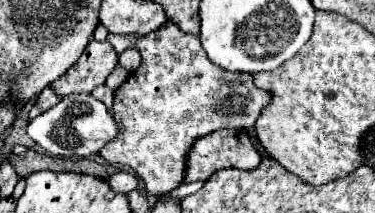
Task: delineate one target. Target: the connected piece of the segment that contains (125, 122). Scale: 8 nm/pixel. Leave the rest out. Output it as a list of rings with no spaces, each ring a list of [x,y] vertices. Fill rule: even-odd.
[[[167,21],[157,31],[145,35],[145,39],[109,35],[107,41],[115,47],[117,53],[131,45],[137,47],[141,53],[141,65],[115,91],[115,101],[111,107],[115,119],[125,127],[125,131],[121,133],[121,139],[109,143],[109,147],[105,147],[105,151],[101,151],[99,155],[111,165],[119,163],[123,167],[131,167],[145,181],[149,195],[159,197],[183,183],[187,171],[187,157],[197,139],[227,127],[253,129],[263,107],[267,107],[271,101],[271,93],[255,87],[249,73],[231,73],[213,65],[205,55],[199,37],[181,31],[173,21]]]

